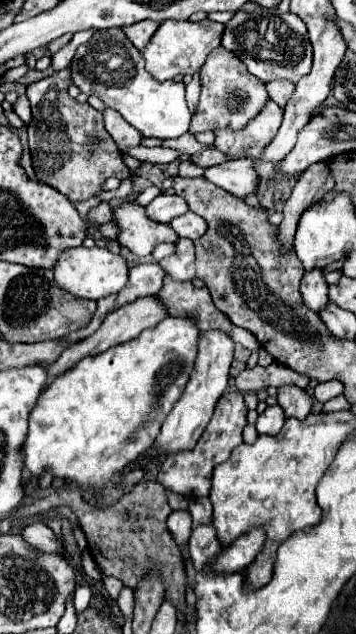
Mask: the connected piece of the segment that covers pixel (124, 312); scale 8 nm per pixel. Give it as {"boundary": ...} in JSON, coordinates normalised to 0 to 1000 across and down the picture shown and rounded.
{"boundary":[[[438,467],[388,470],[382,476],[354,479],[354,483],[331,486],[331,489],[309,492],[309,495],[292,502],[287,514],[281,514],[258,530],[247,530],[247,533],[236,533],[236,536],[225,536],[225,539],[213,539],[213,543],[202,543],[202,546],[191,546],[191,549],[169,558],[163,571],[152,571],[152,577],[135,577],[135,584],[140,584],[140,603],[129,603],[124,612],[135,612],[135,609],[152,603],[152,596],[163,596],[169,590],[191,587],[208,574],[219,574],[236,562],[270,562],[270,558],[281,558],[281,555],[298,555],[298,552],[303,552],[309,546],[320,546],[320,543],[348,543],[348,539],[382,533],[399,521],[438,514],[438,511],[444,511],[455,502],[466,502],[466,498],[472,498],[472,492],[466,492],[466,486],[444,476]]]}

